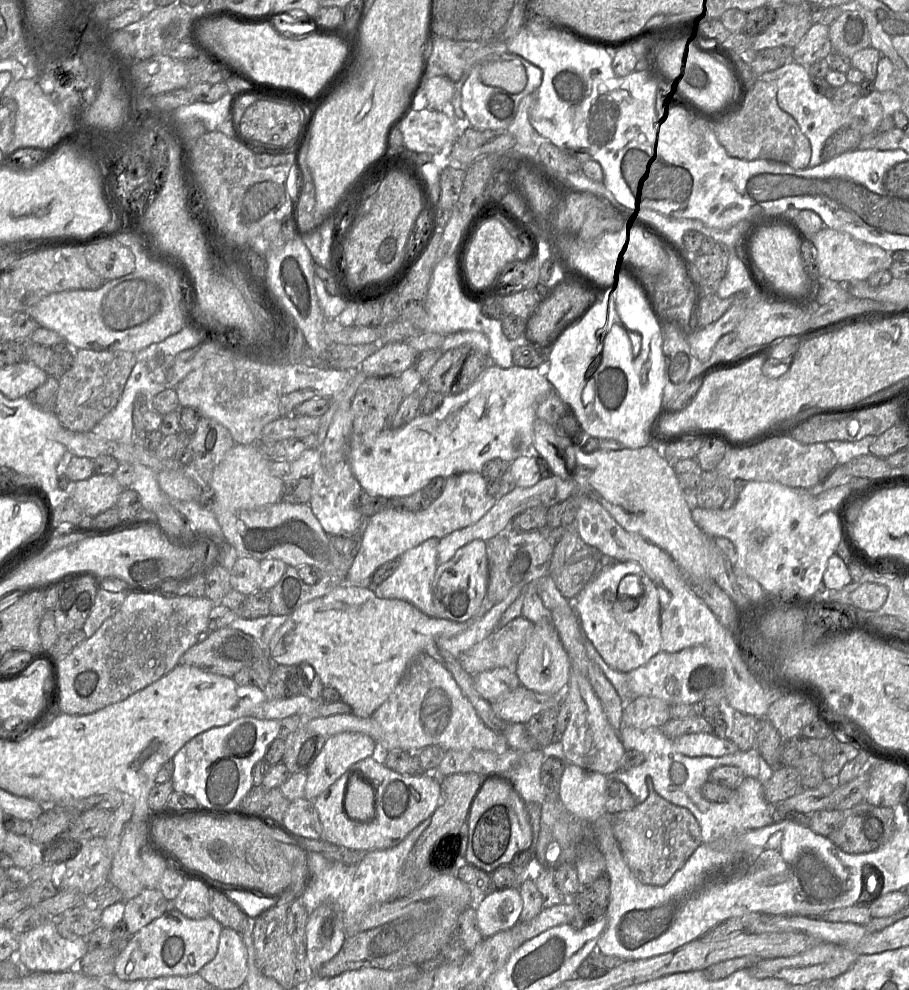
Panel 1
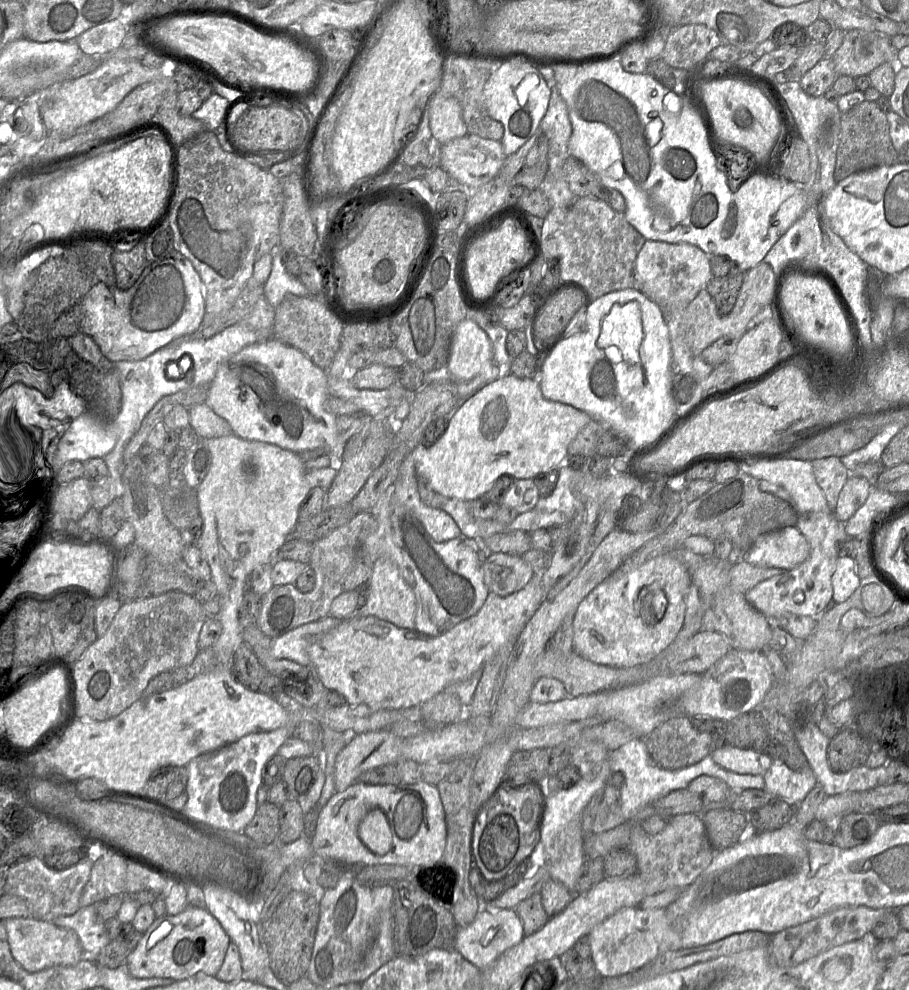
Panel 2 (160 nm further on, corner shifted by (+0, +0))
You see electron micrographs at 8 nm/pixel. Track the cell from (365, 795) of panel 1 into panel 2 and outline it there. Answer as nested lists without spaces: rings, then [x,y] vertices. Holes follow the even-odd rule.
[[[372,809],[366,814],[359,823],[358,836],[372,852],[378,855],[384,855],[391,849],[390,825],[381,809]]]

